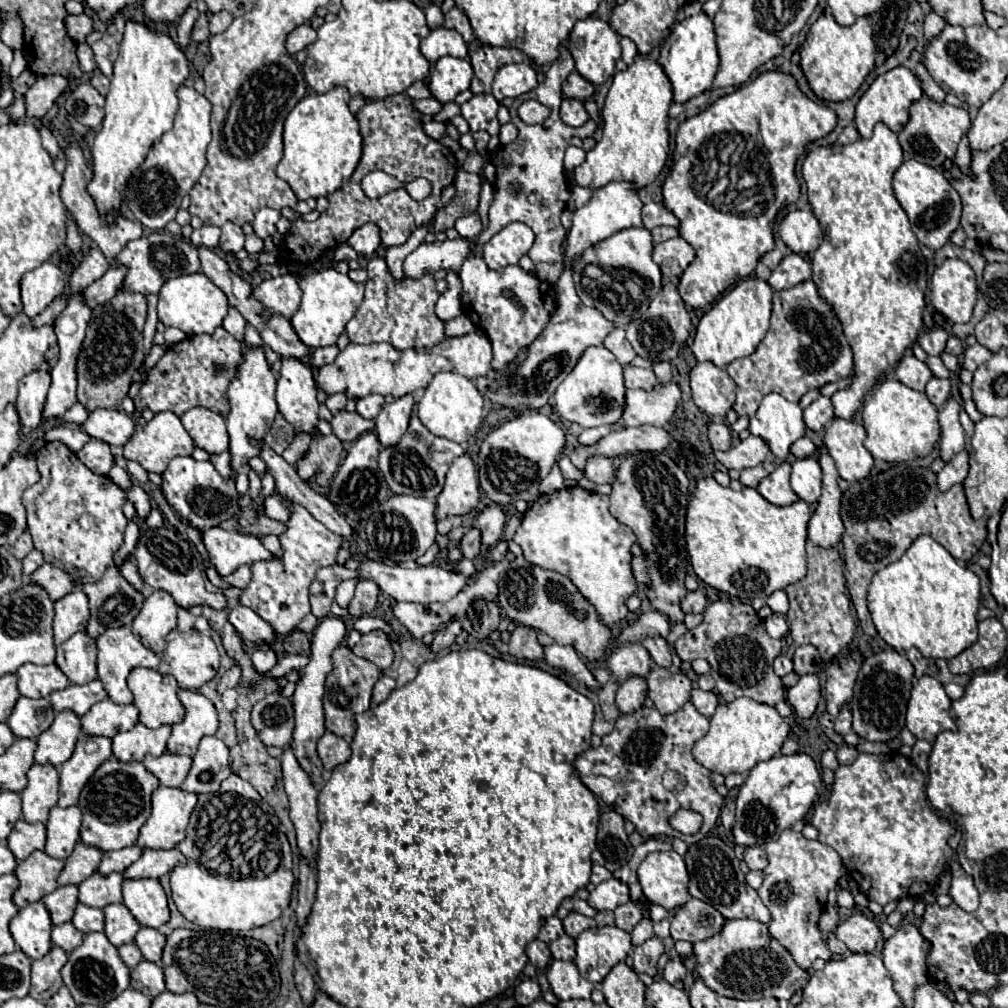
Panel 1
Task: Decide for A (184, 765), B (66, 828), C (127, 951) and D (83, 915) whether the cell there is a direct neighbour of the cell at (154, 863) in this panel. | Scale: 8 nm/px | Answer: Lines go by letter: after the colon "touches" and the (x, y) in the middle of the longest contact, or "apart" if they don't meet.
A: apart
B: apart
C: apart
D: apart

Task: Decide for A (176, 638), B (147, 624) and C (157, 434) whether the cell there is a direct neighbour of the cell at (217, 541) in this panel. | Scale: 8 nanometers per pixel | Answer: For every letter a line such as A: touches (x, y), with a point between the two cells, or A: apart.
A: apart
B: apart
C: apart

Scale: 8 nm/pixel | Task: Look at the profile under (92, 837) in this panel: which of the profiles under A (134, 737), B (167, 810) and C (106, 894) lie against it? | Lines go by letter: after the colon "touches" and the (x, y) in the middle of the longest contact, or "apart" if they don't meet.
A: touches (125, 761)
B: touches (149, 814)
C: apart

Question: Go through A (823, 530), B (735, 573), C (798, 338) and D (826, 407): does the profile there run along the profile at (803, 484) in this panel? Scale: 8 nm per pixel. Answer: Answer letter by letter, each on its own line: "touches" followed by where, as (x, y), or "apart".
A: touches (821, 482)
B: touches (805, 501)
C: apart
D: apart

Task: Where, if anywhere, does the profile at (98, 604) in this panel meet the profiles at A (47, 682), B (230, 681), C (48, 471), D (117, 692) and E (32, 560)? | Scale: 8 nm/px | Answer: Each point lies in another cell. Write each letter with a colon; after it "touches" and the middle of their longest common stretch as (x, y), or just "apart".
A: apart
B: apart
C: touches (98, 579)
D: touches (112, 627)
E: apart

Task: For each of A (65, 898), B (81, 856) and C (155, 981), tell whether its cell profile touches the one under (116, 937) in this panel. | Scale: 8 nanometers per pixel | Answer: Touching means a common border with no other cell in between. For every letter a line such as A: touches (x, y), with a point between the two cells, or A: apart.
A: apart
B: apart
C: apart

